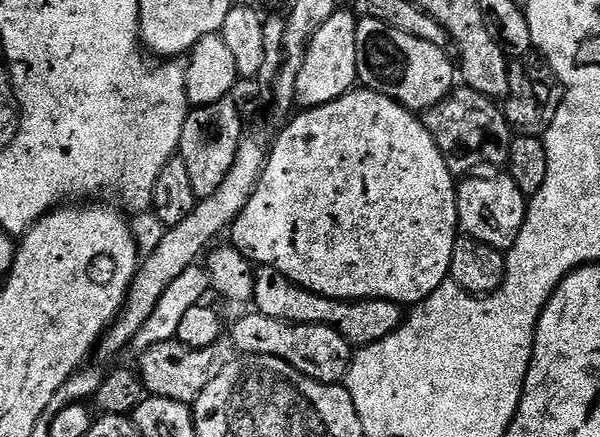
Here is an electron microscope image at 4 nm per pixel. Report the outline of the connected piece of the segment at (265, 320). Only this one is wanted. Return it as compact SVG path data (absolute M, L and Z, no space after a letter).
M249 311L245 317L236 321L236 327L231 328L232 345L240 355L257 357L270 355L290 363L302 375L320 381L324 385L341 384L348 376L348 368L352 366L354 347L340 333L339 329L329 325L295 325L282 319L270 319L270 315L262 315Z

